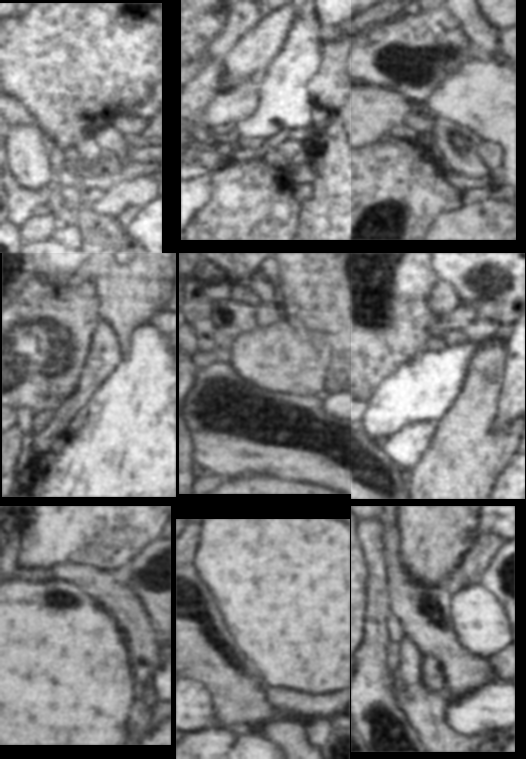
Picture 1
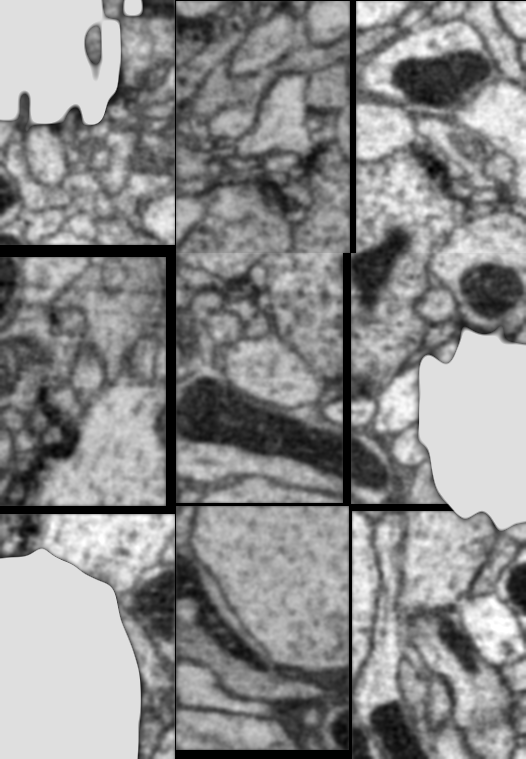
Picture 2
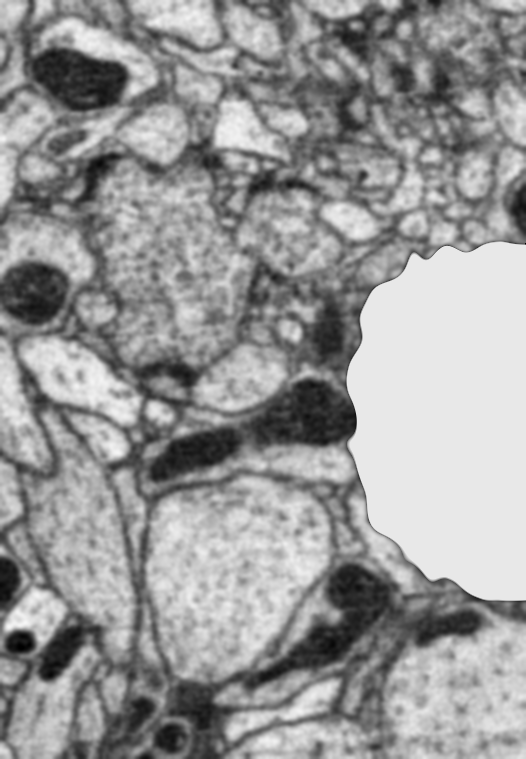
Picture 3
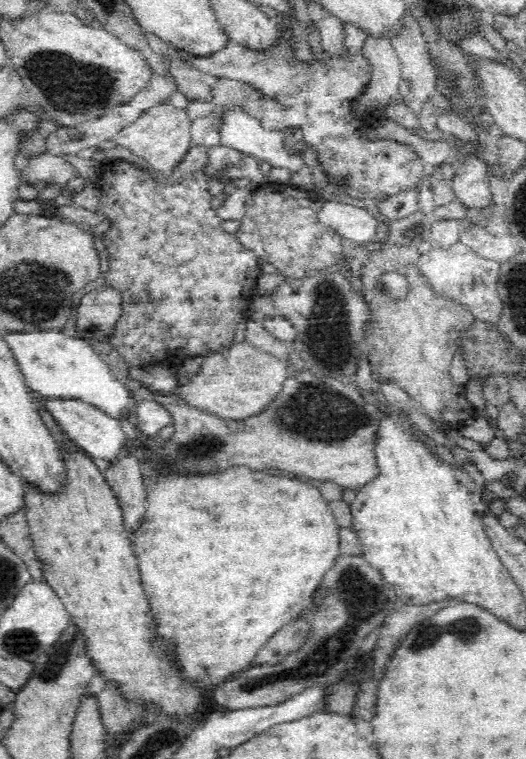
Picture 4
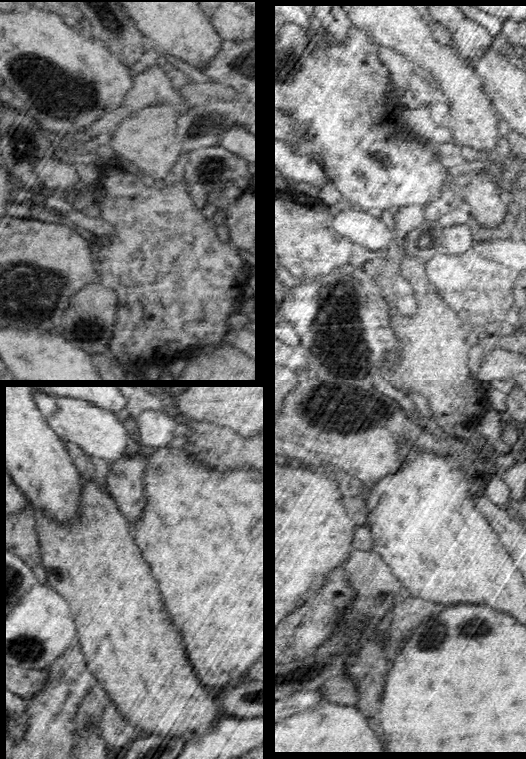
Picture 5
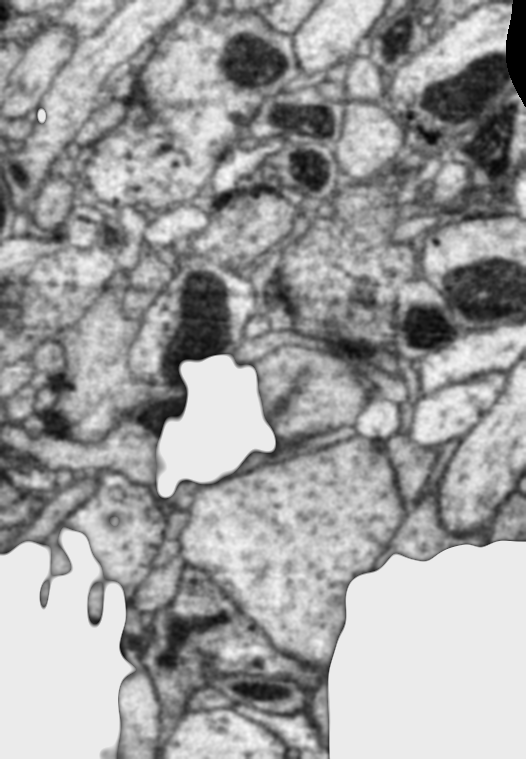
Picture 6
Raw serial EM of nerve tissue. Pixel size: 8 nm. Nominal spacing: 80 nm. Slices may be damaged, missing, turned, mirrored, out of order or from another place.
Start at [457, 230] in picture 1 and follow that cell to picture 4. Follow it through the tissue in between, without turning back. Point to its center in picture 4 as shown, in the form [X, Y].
[28, 280]

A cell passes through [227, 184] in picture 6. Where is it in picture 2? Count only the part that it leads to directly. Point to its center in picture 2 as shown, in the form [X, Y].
[280, 126]

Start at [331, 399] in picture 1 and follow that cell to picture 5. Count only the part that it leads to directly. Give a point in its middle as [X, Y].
[155, 429]

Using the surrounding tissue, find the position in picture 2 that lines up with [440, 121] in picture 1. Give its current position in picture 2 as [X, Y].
[455, 136]

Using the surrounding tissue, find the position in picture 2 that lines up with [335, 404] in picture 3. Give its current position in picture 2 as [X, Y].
[181, 401]

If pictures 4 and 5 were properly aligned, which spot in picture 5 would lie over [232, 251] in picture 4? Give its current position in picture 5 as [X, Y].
[223, 253]

